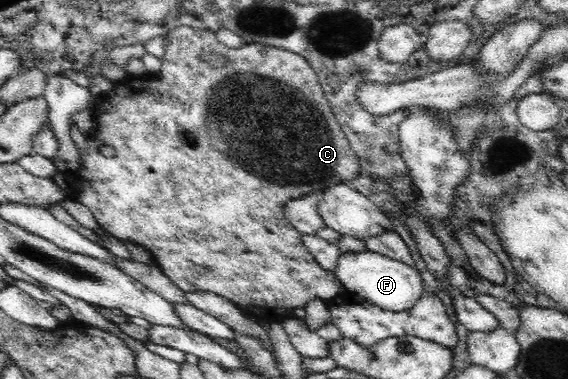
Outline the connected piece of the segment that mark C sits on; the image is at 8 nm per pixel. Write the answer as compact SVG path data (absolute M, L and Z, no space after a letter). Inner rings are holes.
M177 25L177 27L175 27L175 28L174 28L174 29L173 29L173 30L171 30L171 31L169 31L169 32L168 32L168 33L167 33L167 35L165 35L165 37L166 37L166 41L168 41L168 47L166 47L166 53L164 53L164 57L162 57L162 59L161 59L161 61L162 61L162 69L161 69L161 71L160 71L160 73L158 73L158 75L152 75L152 74L149 74L149 73L147 73L147 74L146 74L146 75L145 75L145 76L142 76L142 77L141 77L141 78L134 78L134 77L131 77L131 78L130 78L130 79L128 79L128 80L126 80L126 81L125 81L125 82L122 82L122 83L118 83L118 84L117 84L117 86L116 86L116 89L115 89L115 90L114 90L114 93L112 93L112 95L106 95L106 96L100 96L100 97L98 97L98 101L97 101L97 102L96 102L96 105L95 105L95 106L94 106L94 114L95 114L95 115L96 115L96 118L97 118L97 121L96 121L96 130L95 130L95 131L94 131L94 135L91 135L91 133L90 133L90 136L88 136L88 137L86 137L86 147L82 147L82 149L79 149L79 147L77 147L77 145L75 145L75 143L74 143L74 146L76 146L76 148L78 148L78 154L80 154L80 167L78 167L78 168L77 168L77 169L76 169L76 171L68 171L68 172L66 172L66 173L65 173L65 177L66 177L66 180L67 180L67 181L68 181L68 183L70 183L70 185L72 185L72 188L73 188L73 191L72 191L72 194L73 194L73 196L72 196L72 197L71 197L71 198L72 198L72 199L74 199L74 200L76 200L76 201L78 201L78 202L80 202L80 203L81 203L81 204L82 204L82 205L84 205L84 206L86 206L86 207L87 207L87 208L88 208L88 209L89 209L89 210L90 210L90 211L91 211L91 213L92 213L92 217L93 217L93 218L94 218L94 221L95 221L95 222L96 222L96 225L97 225L97 226L98 226L98 227L99 227L99 228L102 228L102 229L103 229L103 230L106 230L106 231L107 231L107 232L108 232L108 233L109 233L109 234L111 234L111 235L112 235L112 236L114 236L114 237L115 237L115 238L118 238L118 239L119 239L119 240L121 240L121 241L124 241L124 242L125 242L125 241L128 241L128 242L132 242L132 243L136 243L136 244L138 244L138 245L141 245L141 246L142 246L142 247L144 247L144 248L145 248L145 249L146 249L146 250L147 250L147 251L148 251L148 252L149 252L149 253L150 253L150 254L151 254L151 257L152 257L152 258L153 258L153 261L154 261L154 265L156 265L156 266L158 266L158 267L159 267L159 268L160 268L160 269L161 269L161 270L162 270L162 271L163 271L163 272L164 272L164 273L165 273L165 274L166 274L166 277L168 277L168 279L171 279L171 280L172 280L172 281L173 281L173 282L174 282L174 283L175 283L175 284L176 284L176 285L177 285L177 286L178 286L178 287L179 287L179 288L180 288L180 289L182 289L182 291L185 291L185 293L190 293L190 292L197 292L197 291L204 291L204 292L212 292L212 293L213 293L213 294L216 294L216 295L218 295L218 296L220 296L220 297L224 297L224 298L226 298L226 299L228 299L228 300L230 300L230 301L231 301L231 302L232 302L232 303L235 303L235 304L236 304L236 305L237 305L237 306L238 306L238 307L239 307L239 308L240 308L240 309L241 309L241 310L242 310L242 311L243 311L243 312L244 312L244 313L245 313L245 314L246 314L246 315L249 315L249 316L250 316L250 317L253 317L253 319L255 319L255 320L257 320L257 321L259 321L259 322L261 322L261 321L263 321L263 322L264 322L264 323L269 323L269 324L270 324L270 325L272 325L272 324L273 324L273 323L274 323L274 322L275 322L275 321L277 321L277 322L278 322L278 321L280 321L280 320L281 320L281 319L283 319L283 318L285 318L285 317L289 317L289 316L291 316L291 314L292 314L292 311L293 311L293 309L296 309L296 308L304 308L304 307L305 307L305 305L306 305L306 304L308 304L308 303L309 303L309 301L310 301L310 300L312 300L312 299L326 299L326 301L327 301L327 300L331 300L331 299L334 299L334 298L335 298L335 297L336 297L336 296L337 296L337 295L338 295L338 294L342 294L342 293L343 293L343 292L344 292L344 291L346 291L346 289L345 289L345 287L344 287L344 286L343 286L343 285L342 285L342 284L341 284L341 281L340 281L340 280L339 280L339 279L338 279L338 278L337 278L337 277L336 277L336 275L335 275L335 272L334 272L334 271L326 271L326 270L325 270L325 269L324 269L324 268L323 268L323 267L320 267L320 266L319 266L319 263L318 263L318 262L317 262L317 261L316 261L316 260L315 260L315 259L314 259L314 258L313 258L313 255L312 255L312 254L311 254L311 253L310 253L310 252L309 252L309 251L308 251L308 248L307 248L307 247L306 247L306 246L305 246L305 245L304 245L304 244L303 244L303 241L302 241L302 238L301 238L301 237L302 237L302 234L301 234L301 233L300 233L300 232L299 232L299 231L298 231L298 230L297 230L297 229L296 229L296 228L295 228L295 227L294 227L294 226L293 226L293 225L292 225L292 224L291 224L291 223L290 223L290 222L289 222L289 221L288 221L288 220L287 220L287 219L286 219L286 218L285 218L285 217L284 217L284 213L282 213L282 211L283 211L283 209L284 209L284 206L283 206L283 205L284 205L284 204L285 204L285 203L286 203L286 202L287 202L287 201L290 201L290 200L292 200L292 199L299 199L299 198L300 198L300 197L303 197L303 196L306 196L306 195L309 195L309 194L311 194L311 193L313 193L313 192L316 192L316 193L318 193L318 194L319 194L319 193L320 193L320 192L324 192L324 191L325 191L325 190L326 190L326 189L327 189L327 188L328 188L328 187L331 187L331 186L332 186L332 185L333 185L333 184L336 184L336 183L343 183L343 182L346 182L346 181L347 181L347 180L352 180L352 179L354 179L354 177L355 177L355 176L356 176L356 173L357 173L357 172L358 172L358 171L360 171L360 164L359 164L359 163L358 163L358 158L357 158L357 157L356 157L356 154L355 154L355 153L354 153L354 150L352 150L352 148L351 148L351 147L350 147L350 144L349 144L349 139L348 139L348 138L347 138L347 137L346 137L346 135L345 135L345 133L344 133L344 132L343 132L343 129L342 129L342 128L340 128L340 125L339 125L339 124L338 124L338 121L337 121L337 120L336 120L336 119L335 119L335 116L334 116L334 115L333 115L333 114L332 114L332 111L331 111L331 108L330 108L330 107L329 107L329 103L328 103L328 102L327 102L327 99L326 99L326 98L325 98L325 96L324 96L324 93L323 93L323 90L322 90L322 89L321 89L321 86L320 86L320 85L319 85L319 82L318 82L318 79L317 79L317 76L316 76L316 73L315 73L315 72L314 72L314 71L313 71L313 70L312 70L312 69L311 69L311 66L310 66L310 65L309 65L309 64L308 64L308 61L307 61L307 60L306 60L306 59L303 59L303 57L300 57L300 55L292 55L292 53L288 53L288 51L280 51L280 49L272 49L272 47L266 47L266 46L264 46L264 45L261 45L261 44L260 44L260 45L258 45L258 44L256 44L256 43L253 43L253 42L252 42L252 45L250 45L250 44L244 44L244 45L243 45L243 46L242 46L242 47L240 47L240 48L238 48L238 49L229 49L229 48L228 48L228 47L226 47L226 46L224 46L224 45L223 45L223 44L222 44L222 43L220 43L220 41L218 41L218 39L217 39L217 37L216 37L216 33L214 33L214 32L212 32L212 31L211 31L211 30L208 30L208 29L205 29L205 30L200 30L200 29L196 29L196 28L192 28L192 27L187 27L187 26L178 26L178 25ZM206 57L221 57L221 58L224 58L224 63L223 63L223 65L222 65L222 66L214 66L214 64L210 64L210 62L208 62L208 60L206 60ZM100 145L112 145L112 147L114 147L114 149L115 149L115 150L116 150L116 154L115 154L115 155L114 155L114 156L112 156L112 157L106 157L106 156L104 156L104 155L102 155L102 154L100 154L100 153L99 153L99 149L100 149Z

